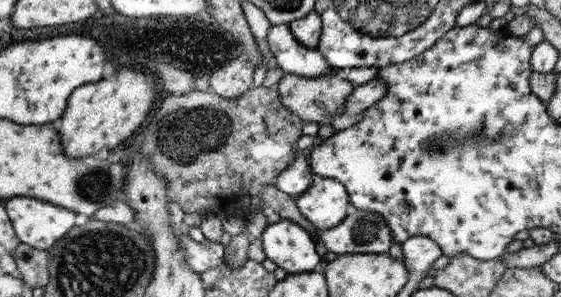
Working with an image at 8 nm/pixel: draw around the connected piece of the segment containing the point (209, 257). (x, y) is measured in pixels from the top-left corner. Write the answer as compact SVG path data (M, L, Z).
M170 202L169 212L172 212L172 226L174 237L178 237L182 244L185 262L194 272L203 273L224 263L225 246L222 243L208 239L196 242L187 234L188 228L184 224L184 212L176 202Z

